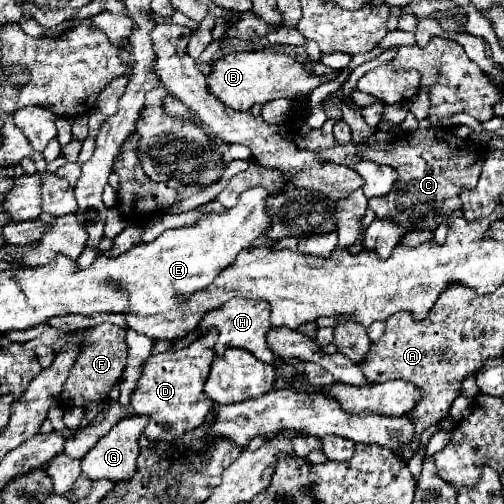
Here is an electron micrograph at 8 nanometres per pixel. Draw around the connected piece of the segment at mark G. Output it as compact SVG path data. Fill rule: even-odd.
M131 416L127 420L121 420L119 424L115 424L111 428L109 434L105 434L95 446L93 450L89 450L89 454L81 460L81 468L83 468L83 474L91 480L101 480L101 478L111 478L111 480L129 480L133 478L137 466L135 466L135 460L139 456L139 438L145 430L145 426L149 424L149 418L147 416Z

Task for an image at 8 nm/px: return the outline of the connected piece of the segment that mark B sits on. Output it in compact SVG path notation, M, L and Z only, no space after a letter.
M251 50L225 52L211 64L205 80L209 94L213 94L221 104L237 112L247 112L253 108L253 104L267 104L277 98L293 100L297 96L307 96L319 84L325 82L321 76L309 74L303 68L303 64L295 62L287 54L269 54L269 52L251 52Z

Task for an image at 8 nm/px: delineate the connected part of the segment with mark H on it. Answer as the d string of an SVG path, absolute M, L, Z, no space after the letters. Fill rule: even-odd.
M233 298L225 306L209 312L205 316L205 322L209 320L207 328L217 328L219 330L219 340L215 342L215 352L223 354L227 348L243 348L249 350L257 360L271 364L275 354L267 346L267 334L271 330L269 322L269 302L265 300L245 300L245 298Z

